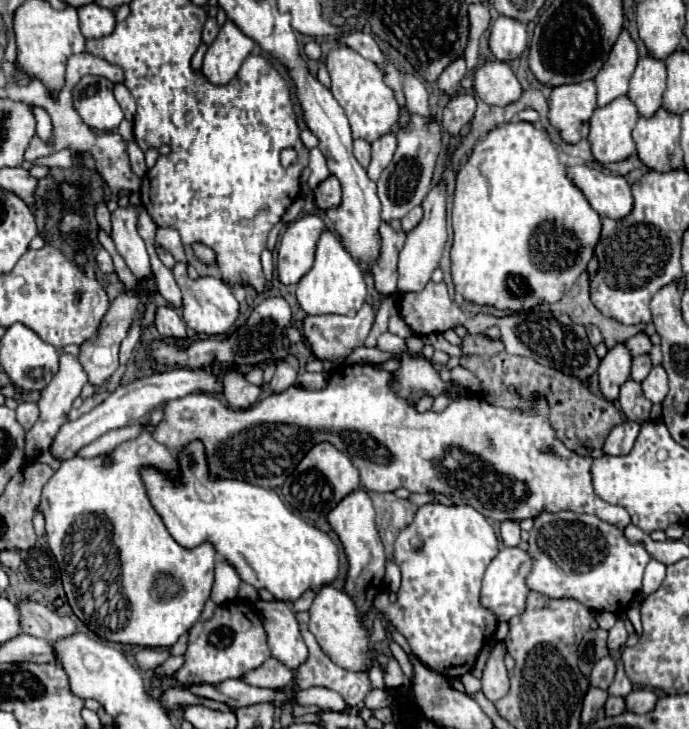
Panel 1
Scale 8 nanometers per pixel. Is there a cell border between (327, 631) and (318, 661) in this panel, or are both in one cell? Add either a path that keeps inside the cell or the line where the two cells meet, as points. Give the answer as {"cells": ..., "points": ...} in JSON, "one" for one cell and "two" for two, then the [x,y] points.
{"cells":"two","points":[[307,627],[316,637],[320,648],[330,657],[332,662],[346,670],[356,672],[368,671]]}

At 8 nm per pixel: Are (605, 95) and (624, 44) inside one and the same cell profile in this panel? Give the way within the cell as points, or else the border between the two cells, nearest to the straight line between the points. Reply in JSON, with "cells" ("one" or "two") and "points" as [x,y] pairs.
{"cells":"one","points":[[611,93],[614,81],[623,71],[629,48]]}

